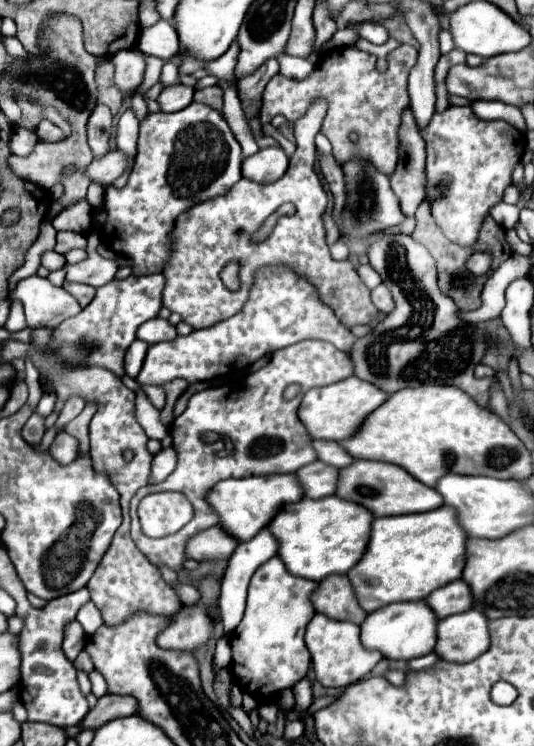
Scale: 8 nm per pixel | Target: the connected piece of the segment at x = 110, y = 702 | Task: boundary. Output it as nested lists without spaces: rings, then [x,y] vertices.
[[[106,694],[98,698],[96,706],[88,712],[88,716],[80,722],[84,730],[96,730],[102,724],[122,718],[122,716],[132,716],[138,712],[136,700],[130,700],[130,696],[116,696],[116,694]]]

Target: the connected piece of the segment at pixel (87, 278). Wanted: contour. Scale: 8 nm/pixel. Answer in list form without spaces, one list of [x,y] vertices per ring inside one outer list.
[[[97,233],[89,234],[87,239],[86,252],[88,252],[88,258],[78,262],[78,264],[68,264],[68,262],[64,264],[66,280],[68,282],[82,282],[82,284],[100,288],[114,278],[118,266],[114,260],[106,260],[98,254],[97,247],[101,244],[101,240]]]

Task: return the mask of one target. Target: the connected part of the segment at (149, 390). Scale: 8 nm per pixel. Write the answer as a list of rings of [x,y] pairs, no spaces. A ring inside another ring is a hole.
[[[146,386],[146,388],[142,388],[142,390],[146,392],[146,396],[148,396],[148,400],[152,402],[152,406],[154,406],[154,408],[158,408],[158,410],[162,410],[162,408],[164,408],[166,394],[164,394],[164,390],[162,390],[160,386]]]

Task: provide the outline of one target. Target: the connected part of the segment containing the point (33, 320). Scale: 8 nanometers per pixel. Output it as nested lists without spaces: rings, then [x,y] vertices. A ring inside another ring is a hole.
[[[38,274],[28,276],[24,280],[20,280],[16,284],[16,288],[10,292],[10,302],[22,302],[24,306],[24,314],[26,314],[26,322],[30,328],[56,328],[58,324],[62,324],[66,318],[76,316],[82,308],[76,302],[76,298],[72,294],[68,294],[64,288],[54,286],[48,278],[40,278]]]

